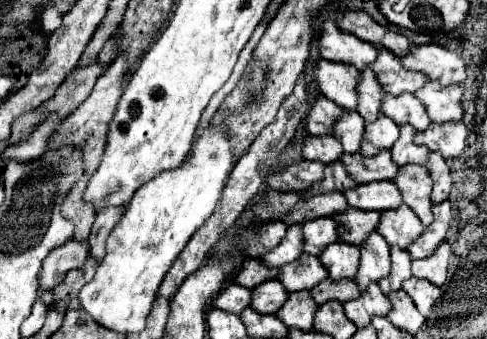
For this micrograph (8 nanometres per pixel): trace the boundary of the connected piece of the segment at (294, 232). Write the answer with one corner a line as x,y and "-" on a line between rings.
293,225
287,229
287,235
279,243
279,247
265,253
265,257
261,257
261,261
265,261
265,265
269,265
269,267
283,267
287,263
293,263
297,257
301,257
301,253
303,253
301,225

